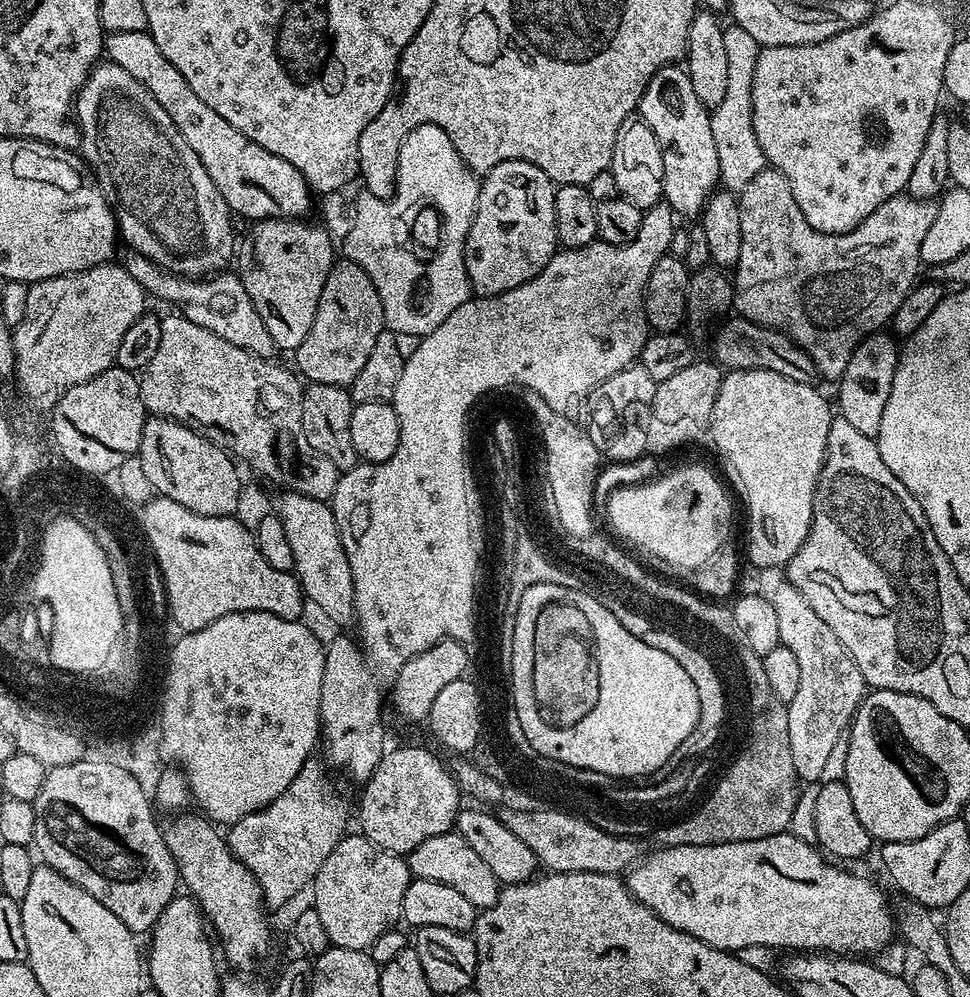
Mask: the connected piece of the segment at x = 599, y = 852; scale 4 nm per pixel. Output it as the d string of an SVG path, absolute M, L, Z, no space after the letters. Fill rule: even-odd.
M556 806L544 807L548 808L536 808L533 812L524 808L504 808L499 809L498 815L506 830L518 834L518 838L534 850L537 861L543 867L545 864L548 872L597 872L615 876L625 873L641 859L639 839L628 834L607 832L583 815L575 816Z

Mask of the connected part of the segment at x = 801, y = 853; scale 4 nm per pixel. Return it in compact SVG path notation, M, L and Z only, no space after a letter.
M791 831L774 834L772 837L758 838L756 841L734 841L725 844L708 844L700 846L672 846L661 847L660 852L652 852L643 857L627 873L626 883L629 892L632 893L638 902L642 902L650 910L654 910L654 914L658 914L658 918L662 918L662 922L666 922L670 926L674 926L680 932L690 934L694 938L698 938L702 942L706 942L710 946L714 946L723 952L731 952L738 954L743 948L750 946L758 946L769 950L777 950L776 948L792 948L788 950L815 950L820 954L868 954L864 952L872 952L878 954L894 940L894 912L888 909L888 896L875 884L872 880L867 880L864 876L855 876L852 872L847 872L847 867L837 866L835 863L826 859L825 853L821 852L815 843L807 844L804 840L799 840L796 836L791 836Z

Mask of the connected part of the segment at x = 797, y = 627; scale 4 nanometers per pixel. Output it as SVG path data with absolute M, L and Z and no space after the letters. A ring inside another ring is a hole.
M781 582L770 592L770 599L778 618L780 643L786 646L786 650L792 651L798 662L798 691L786 704L794 769L800 782L820 782L824 780L822 770L834 751L834 742L849 731L852 717L864 701L866 685L862 670L858 670L846 646L838 642L838 634L834 634L834 630L830 630L830 626L826 626L818 614L814 614L810 602L802 598L793 584Z

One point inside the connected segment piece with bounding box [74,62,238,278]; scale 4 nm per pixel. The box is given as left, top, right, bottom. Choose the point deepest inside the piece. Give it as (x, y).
(167, 209)

